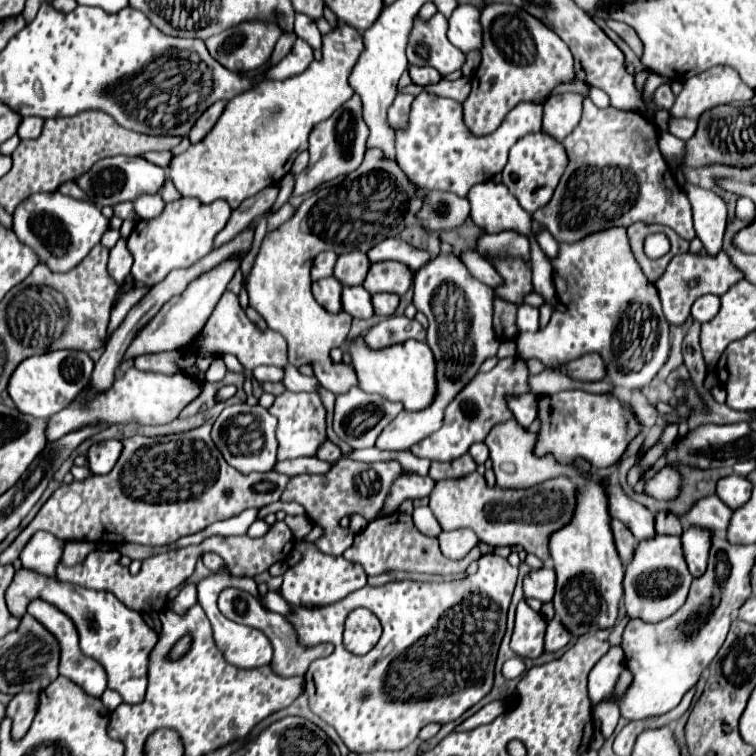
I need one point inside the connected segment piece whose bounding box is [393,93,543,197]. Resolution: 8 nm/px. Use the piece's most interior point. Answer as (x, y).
(438, 153)

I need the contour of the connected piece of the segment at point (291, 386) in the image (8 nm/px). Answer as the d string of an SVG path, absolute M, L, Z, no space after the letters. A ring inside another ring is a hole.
M291 365L285 367L283 385L287 387L287 391L307 391L307 393L317 393L319 387L321 387L319 381L315 381L313 377L303 375L297 367L291 367Z

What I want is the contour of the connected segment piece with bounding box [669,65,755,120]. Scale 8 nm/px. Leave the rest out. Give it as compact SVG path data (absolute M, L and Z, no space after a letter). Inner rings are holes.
M719 65L719 67L711 67L699 75L693 75L691 79L687 79L683 83L681 95L677 95L675 105L671 107L669 115L673 119L690 118L697 120L703 115L703 111L709 111L711 107L727 105L727 103L751 103L753 97L755 97L755 91L739 79L739 73L733 67Z

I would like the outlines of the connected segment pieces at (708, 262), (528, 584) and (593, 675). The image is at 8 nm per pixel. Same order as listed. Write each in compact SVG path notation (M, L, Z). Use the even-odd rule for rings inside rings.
M687 251L683 255L677 255L675 259L671 259L671 263L667 265L667 271L655 281L655 287L659 291L659 297L663 303L663 313L665 313L667 321L671 325L683 325L689 319L689 311L691 311L691 305L695 303L695 299L699 299L707 293L723 295L729 291L729 287L733 287L741 279L743 279L743 275L739 275L737 267L733 265L731 257L725 251L719 251L719 255L705 255L705 253ZM691 279L697 279L699 285L689 287Z
M551 567L531 571L523 579L523 591L525 591L525 597L535 597L543 603L551 601L555 595L555 571Z
M611 647L607 651L607 655L603 655L599 659L599 663L593 667L593 671L589 673L589 697L591 703L597 705L599 701L603 701L605 697L613 697L613 687L617 683L617 675L623 671L625 663L623 663L623 649Z

